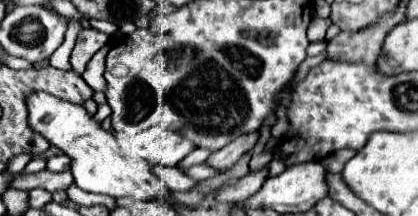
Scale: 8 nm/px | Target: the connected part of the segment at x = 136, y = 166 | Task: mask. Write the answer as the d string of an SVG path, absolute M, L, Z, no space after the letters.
M34 92L28 96L28 122L30 126L48 138L50 144L58 146L64 154L72 158L74 184L86 192L108 194L112 198L134 198L134 200L160 200L168 194L164 182L154 174L152 166L142 160L130 160L118 150L112 134L100 128L100 124L88 116L84 106L54 98L44 92Z

